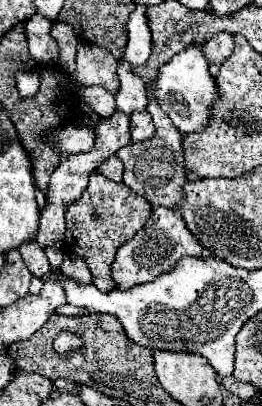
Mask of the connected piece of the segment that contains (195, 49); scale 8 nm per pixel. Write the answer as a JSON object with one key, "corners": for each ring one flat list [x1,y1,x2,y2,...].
{"corners":[[190,45,184,51,176,53,172,61,160,69,160,75,154,81,154,93,160,101,160,107,168,113,182,135,200,133,204,127,208,127,212,119,210,109,218,97,218,87,208,71,208,61,202,53,202,47]]}

